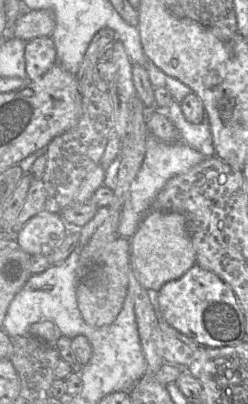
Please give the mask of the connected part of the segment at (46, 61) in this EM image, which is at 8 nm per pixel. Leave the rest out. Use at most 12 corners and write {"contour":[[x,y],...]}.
{"contour":[[51,37],[28,41],[27,79],[35,81],[57,64]]}

